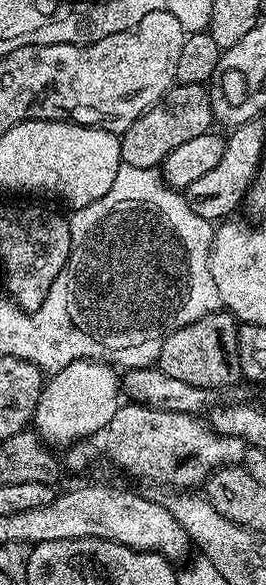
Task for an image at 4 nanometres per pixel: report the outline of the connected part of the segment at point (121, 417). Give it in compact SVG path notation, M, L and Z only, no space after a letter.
M127 401L119 405L116 416L106 425L104 438L110 441L110 458L126 474L134 478L147 478L150 482L159 482L162 486L178 486L174 488L198 488L216 470L224 466L241 463L247 449L246 443L217 434L210 427L209 421L184 412L168 412L160 408L142 406L139 402Z

